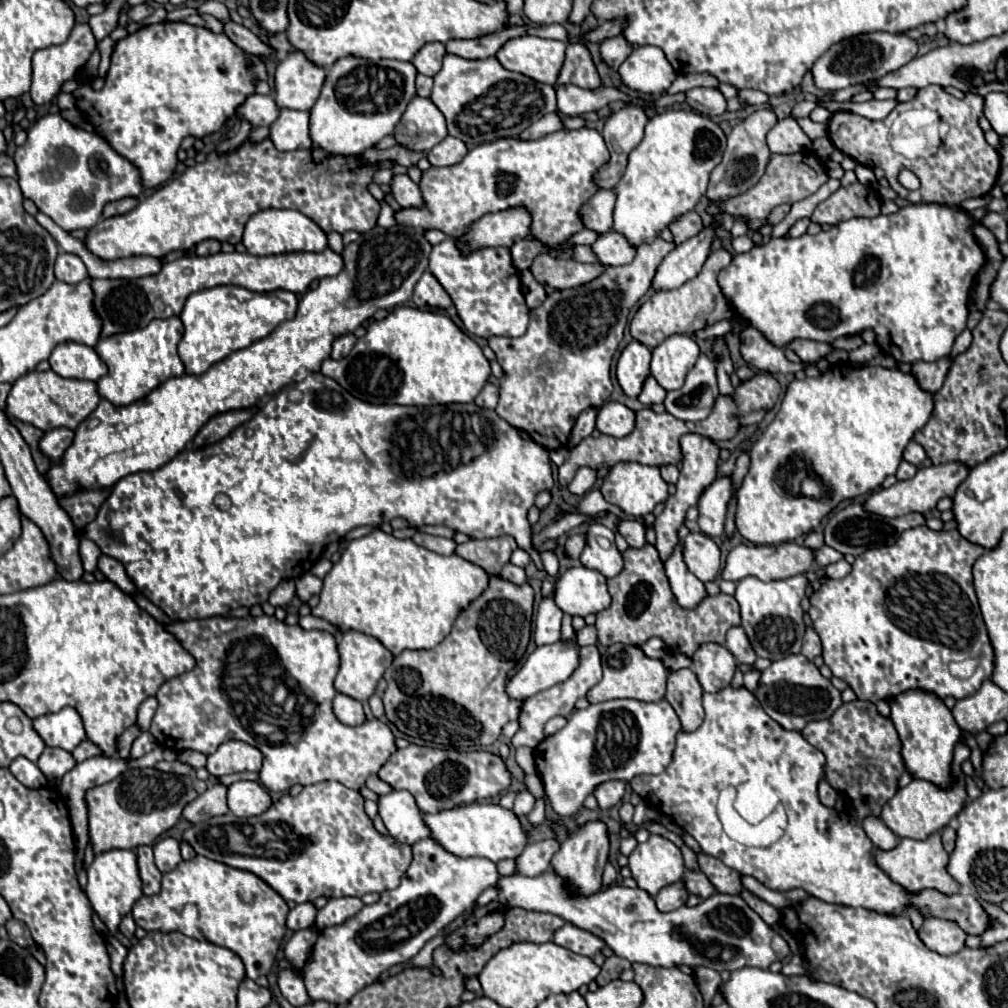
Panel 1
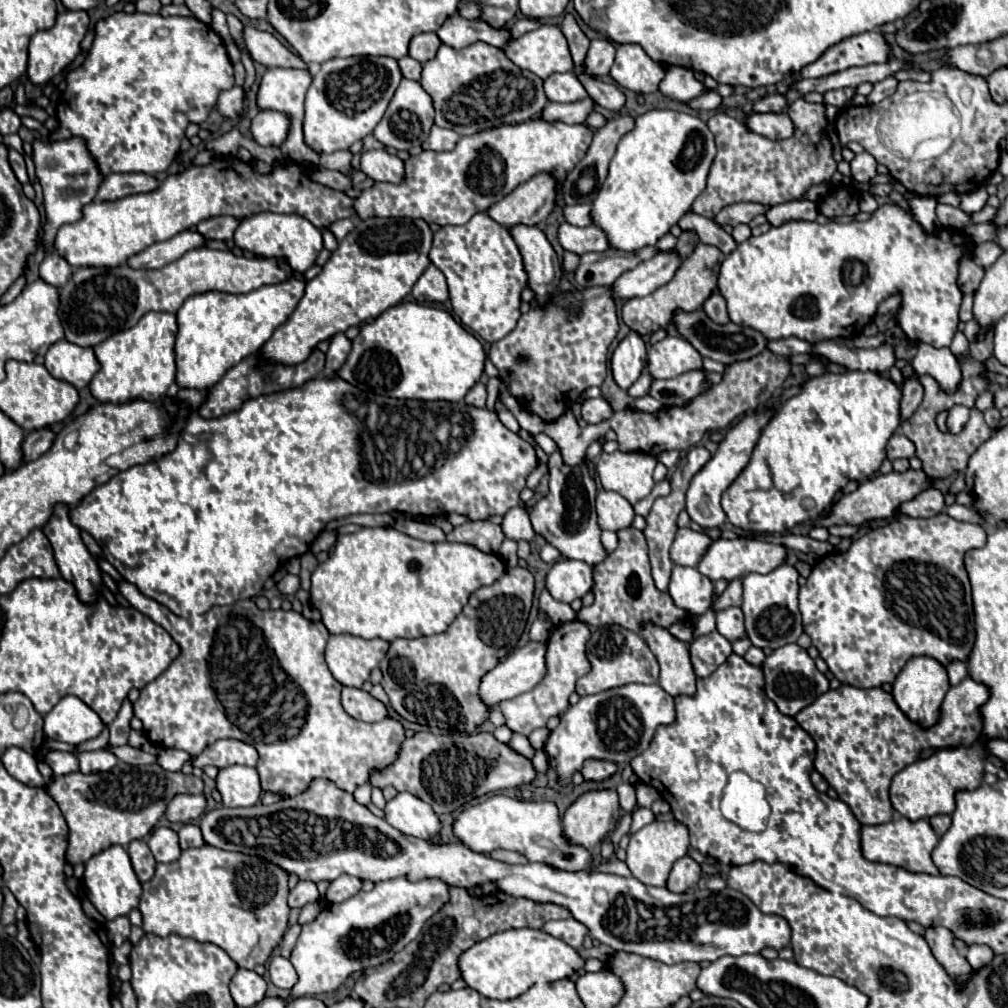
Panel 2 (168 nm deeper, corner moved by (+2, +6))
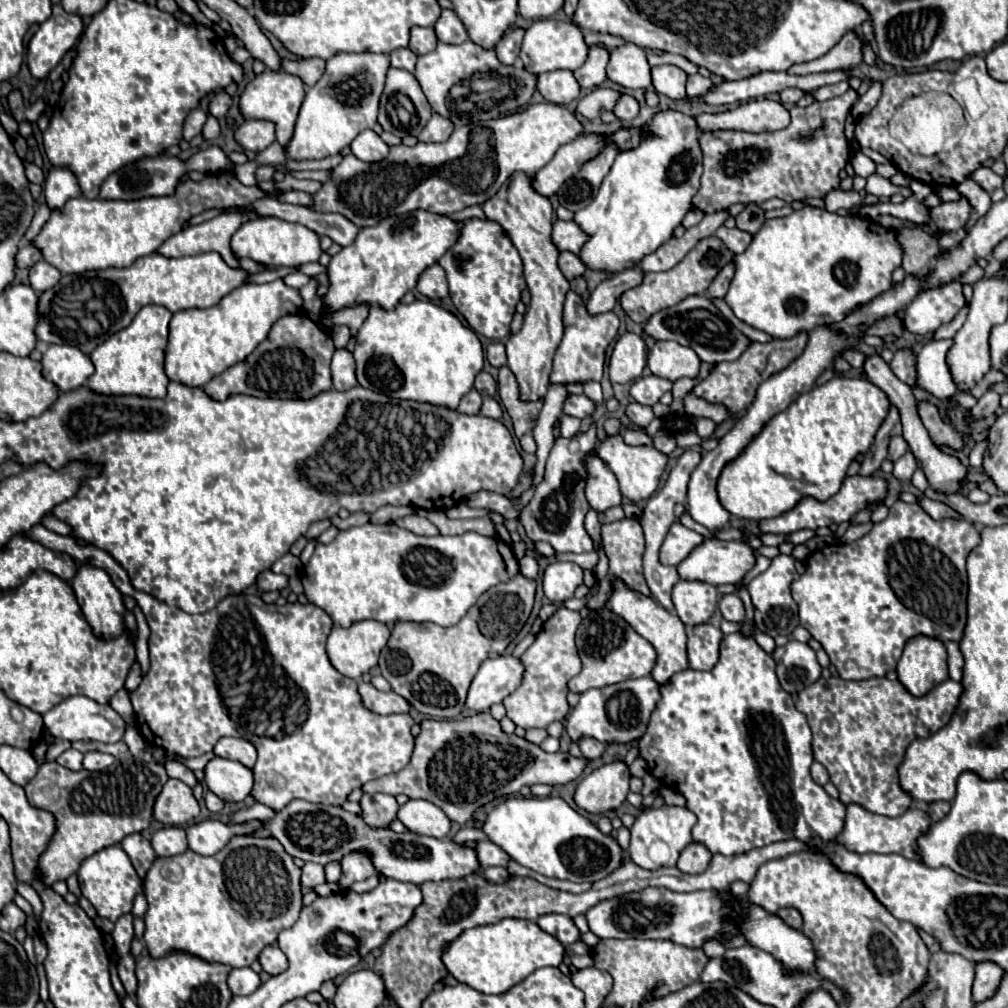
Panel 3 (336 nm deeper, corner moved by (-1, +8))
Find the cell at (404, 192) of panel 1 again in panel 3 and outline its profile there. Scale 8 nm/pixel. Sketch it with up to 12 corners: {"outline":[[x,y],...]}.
{"outline":[[372,130],[350,144],[364,162],[382,162],[390,146]]}

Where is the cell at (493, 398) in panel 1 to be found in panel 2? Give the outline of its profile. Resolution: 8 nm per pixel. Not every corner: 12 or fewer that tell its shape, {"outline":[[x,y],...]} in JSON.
{"outline":[[477,382],[465,402],[469,406],[483,408],[485,406],[485,384]]}

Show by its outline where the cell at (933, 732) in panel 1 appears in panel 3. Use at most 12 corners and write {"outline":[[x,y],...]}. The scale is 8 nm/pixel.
{"outline":[[908,640],[896,672],[912,696],[948,680],[944,644]]}

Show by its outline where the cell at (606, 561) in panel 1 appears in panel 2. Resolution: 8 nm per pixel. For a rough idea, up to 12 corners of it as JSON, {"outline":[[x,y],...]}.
{"outline":[[547,460],[533,530],[561,556],[605,560],[589,466]]}

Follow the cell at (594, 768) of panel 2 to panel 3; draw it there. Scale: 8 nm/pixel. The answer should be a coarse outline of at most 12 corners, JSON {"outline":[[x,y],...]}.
{"outline":[[580,740],[578,746],[586,760],[598,760],[606,744]]}

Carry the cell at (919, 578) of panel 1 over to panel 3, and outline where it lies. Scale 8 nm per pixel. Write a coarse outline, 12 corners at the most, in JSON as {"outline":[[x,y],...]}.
{"outline":[[898,500],[792,584],[838,676],[960,642],[980,532]]}

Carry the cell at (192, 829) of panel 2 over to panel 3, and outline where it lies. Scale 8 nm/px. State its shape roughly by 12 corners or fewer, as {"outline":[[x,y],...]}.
{"outline":[[204,820],[186,826],[188,848],[212,856],[260,822]]}

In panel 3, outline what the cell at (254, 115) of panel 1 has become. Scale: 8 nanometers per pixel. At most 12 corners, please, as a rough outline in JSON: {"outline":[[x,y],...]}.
{"outline":[[224,90],[214,94],[210,114],[224,118],[232,106],[232,98]]}

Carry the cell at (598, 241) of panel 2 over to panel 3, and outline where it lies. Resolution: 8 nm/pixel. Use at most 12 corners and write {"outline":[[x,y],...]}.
{"outline":[[554,222],[558,250],[580,254],[590,236],[572,222]]}

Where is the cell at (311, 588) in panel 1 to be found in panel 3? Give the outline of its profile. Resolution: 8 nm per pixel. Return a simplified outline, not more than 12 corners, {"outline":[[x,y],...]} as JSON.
{"outline":[[272,570],[262,572],[258,588],[284,590],[288,588],[286,574],[274,574]]}

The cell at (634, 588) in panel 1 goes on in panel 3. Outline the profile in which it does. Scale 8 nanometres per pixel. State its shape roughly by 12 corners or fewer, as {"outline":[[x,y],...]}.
{"outline":[[634,518],[602,524],[608,574],[586,608],[606,608],[614,582],[652,596],[642,574],[644,534]]}

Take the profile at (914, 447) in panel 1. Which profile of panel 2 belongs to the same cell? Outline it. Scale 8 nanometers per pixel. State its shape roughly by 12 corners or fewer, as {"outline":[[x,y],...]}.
{"outline":[[895,432],[887,442],[887,458],[913,458],[913,442]]}

